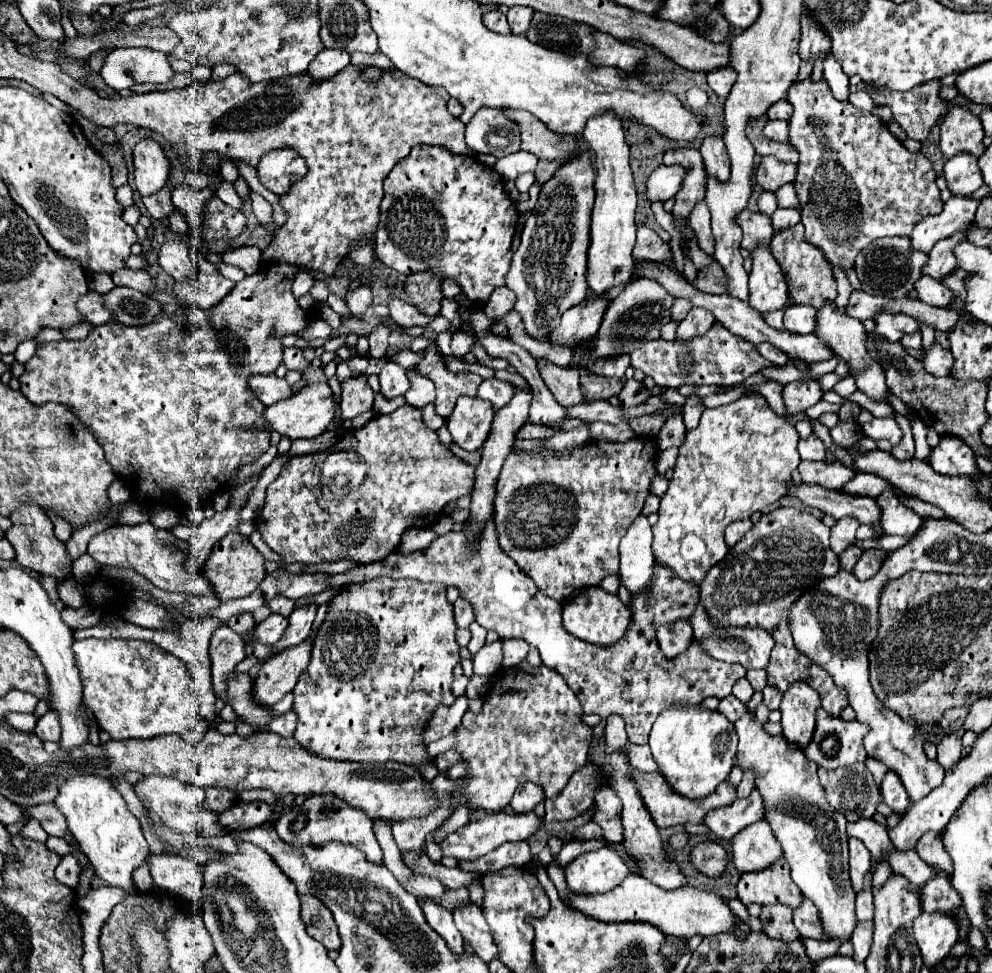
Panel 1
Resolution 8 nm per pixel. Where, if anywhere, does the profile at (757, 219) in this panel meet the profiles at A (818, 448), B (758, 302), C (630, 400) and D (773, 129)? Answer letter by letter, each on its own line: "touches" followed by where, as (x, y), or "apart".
A: apart
B: touches (759, 242)
C: apart
D: apart

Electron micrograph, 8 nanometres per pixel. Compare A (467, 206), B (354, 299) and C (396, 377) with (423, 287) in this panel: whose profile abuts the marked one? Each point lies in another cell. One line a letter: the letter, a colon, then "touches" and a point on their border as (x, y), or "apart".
A: touches (426, 270)
B: apart
C: apart

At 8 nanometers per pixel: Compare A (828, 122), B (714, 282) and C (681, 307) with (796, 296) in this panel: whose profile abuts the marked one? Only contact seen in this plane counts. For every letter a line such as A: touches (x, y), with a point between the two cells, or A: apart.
A: touches (814, 244)
B: apart
C: apart

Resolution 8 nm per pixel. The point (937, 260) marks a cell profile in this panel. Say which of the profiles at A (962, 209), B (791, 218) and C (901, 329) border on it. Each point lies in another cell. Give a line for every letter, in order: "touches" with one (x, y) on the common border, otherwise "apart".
A: touches (945, 238)
B: apart
C: apart

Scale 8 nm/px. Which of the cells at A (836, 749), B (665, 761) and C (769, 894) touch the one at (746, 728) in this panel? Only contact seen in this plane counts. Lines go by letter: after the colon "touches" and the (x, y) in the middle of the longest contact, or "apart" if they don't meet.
A: touches (809, 759)
B: touches (737, 743)
C: touches (791, 877)

